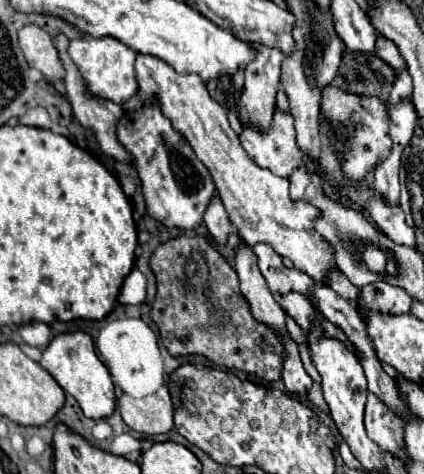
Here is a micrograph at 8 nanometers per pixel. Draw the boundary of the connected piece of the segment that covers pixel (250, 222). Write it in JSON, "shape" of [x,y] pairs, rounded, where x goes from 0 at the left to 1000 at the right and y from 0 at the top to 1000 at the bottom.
{"shape":[[[323,116],[318,154],[337,222],[370,217],[384,243],[403,251],[408,268],[446,297],[460,327],[488,344],[507,395],[517,399],[512,411],[521,416],[564,500],[592,521],[601,513],[639,517],[663,542],[682,542],[696,563],[724,572],[748,597],[762,597],[762,563],[771,563],[771,555],[790,563],[790,551],[776,513],[738,483],[752,445],[743,445],[733,428],[686,428],[682,382],[592,340],[535,255],[531,226],[493,200],[488,179],[469,158],[427,158],[361,116]]]}

